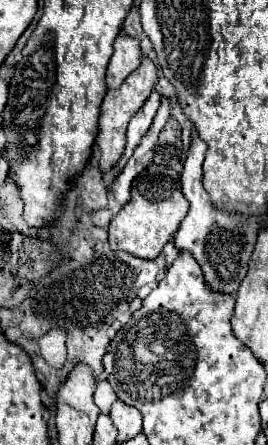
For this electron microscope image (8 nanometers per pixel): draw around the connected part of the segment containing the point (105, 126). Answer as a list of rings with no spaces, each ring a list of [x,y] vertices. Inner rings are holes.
[[[143,55],[141,57],[141,65],[139,69],[135,69],[119,89],[115,89],[113,93],[107,93],[101,105],[101,117],[99,117],[99,133],[97,133],[97,147],[101,149],[101,159],[99,159],[99,167],[103,173],[109,173],[109,169],[113,167],[113,163],[117,161],[117,157],[121,157],[123,147],[125,147],[125,129],[129,125],[129,119],[141,109],[141,105],[147,101],[147,97],[151,95],[151,91],[157,85],[157,67],[155,63]]]

